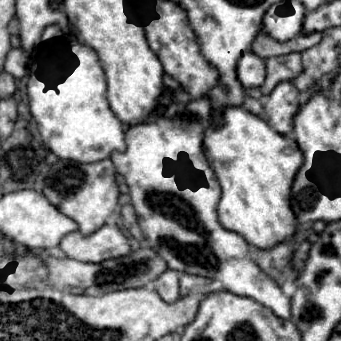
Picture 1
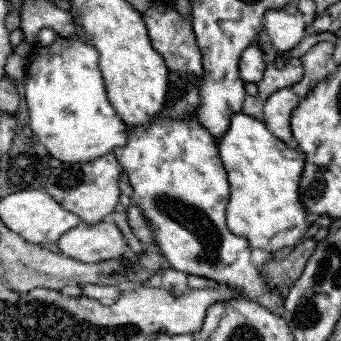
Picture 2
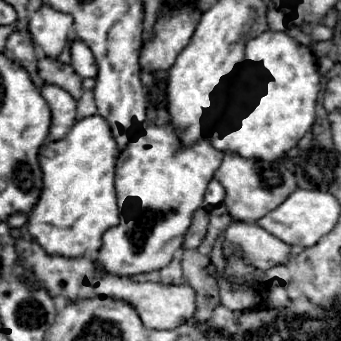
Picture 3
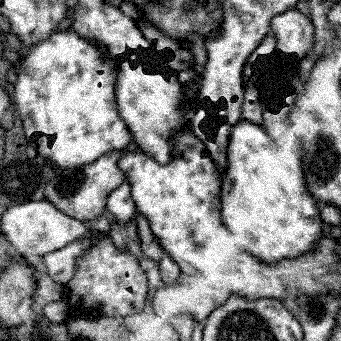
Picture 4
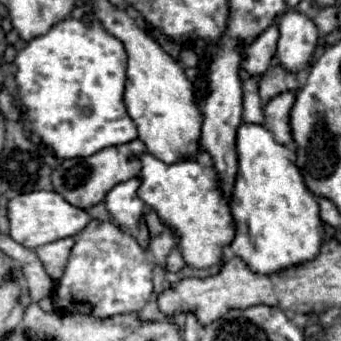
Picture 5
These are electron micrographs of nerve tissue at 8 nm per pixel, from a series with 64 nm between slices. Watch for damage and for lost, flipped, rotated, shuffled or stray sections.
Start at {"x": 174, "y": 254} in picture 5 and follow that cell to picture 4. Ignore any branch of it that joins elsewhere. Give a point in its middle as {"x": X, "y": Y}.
{"x": 170, "y": 271}

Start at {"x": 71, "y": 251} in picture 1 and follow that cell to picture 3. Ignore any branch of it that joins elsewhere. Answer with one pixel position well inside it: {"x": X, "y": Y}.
{"x": 260, "y": 249}

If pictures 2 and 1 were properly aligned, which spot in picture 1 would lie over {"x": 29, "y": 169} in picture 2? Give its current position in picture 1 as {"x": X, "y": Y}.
{"x": 27, "y": 165}

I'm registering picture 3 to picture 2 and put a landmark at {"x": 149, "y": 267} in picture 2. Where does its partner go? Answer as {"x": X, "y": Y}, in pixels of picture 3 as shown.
{"x": 195, "y": 267}

